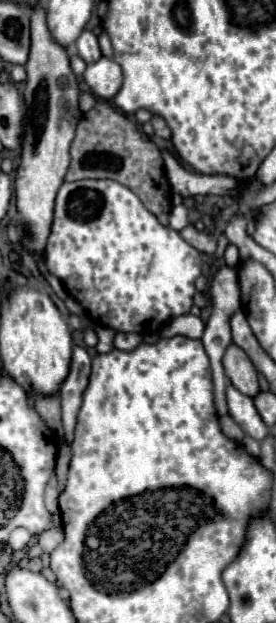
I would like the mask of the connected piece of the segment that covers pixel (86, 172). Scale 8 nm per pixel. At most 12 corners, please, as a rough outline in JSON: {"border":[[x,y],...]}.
{"border":[[108,101],[82,115],[66,181],[112,179],[168,225],[158,147]]}

